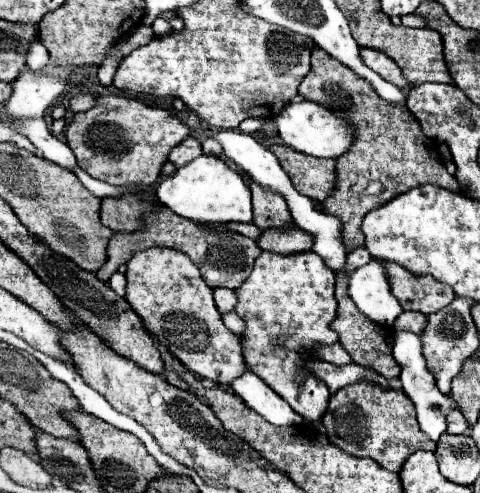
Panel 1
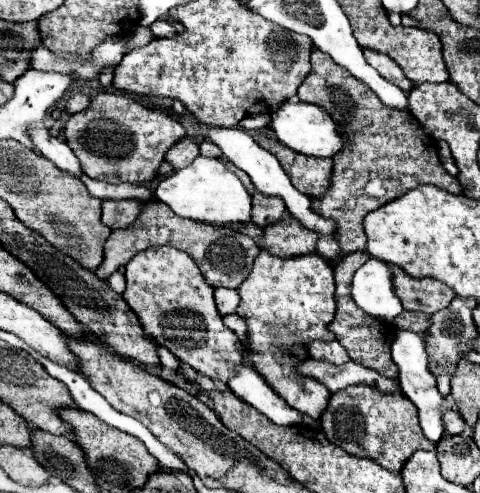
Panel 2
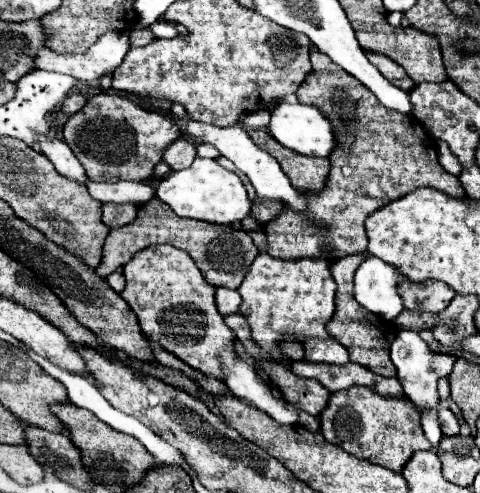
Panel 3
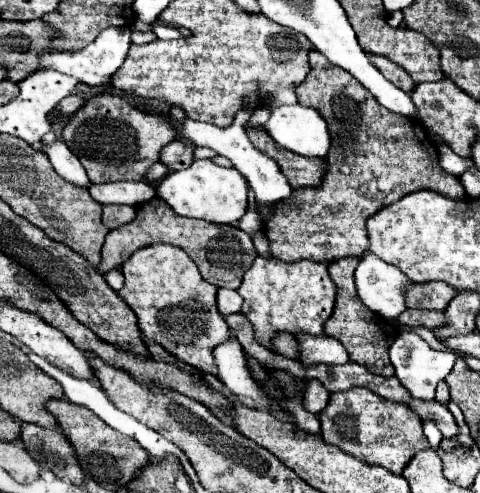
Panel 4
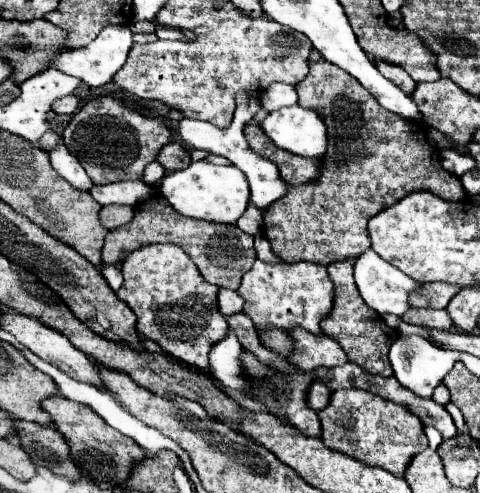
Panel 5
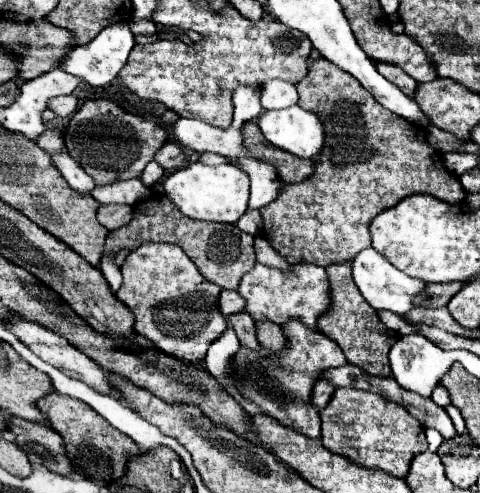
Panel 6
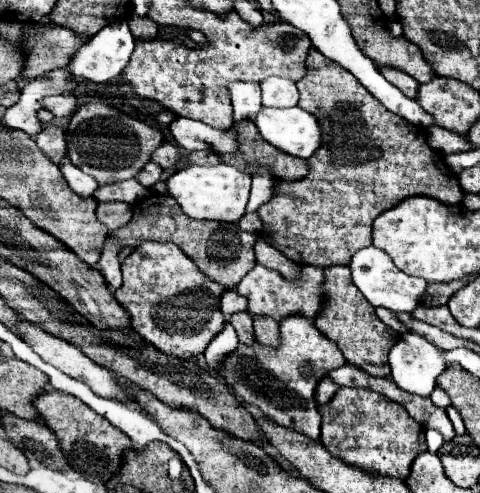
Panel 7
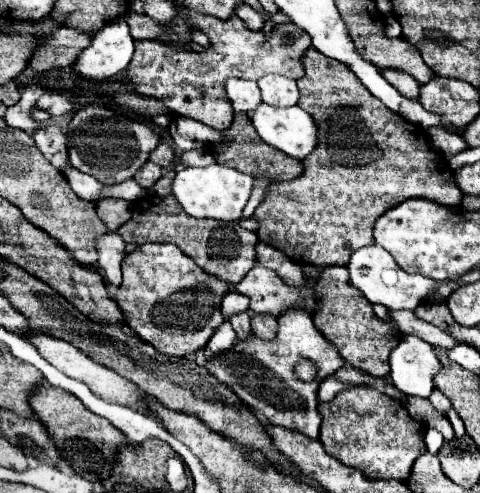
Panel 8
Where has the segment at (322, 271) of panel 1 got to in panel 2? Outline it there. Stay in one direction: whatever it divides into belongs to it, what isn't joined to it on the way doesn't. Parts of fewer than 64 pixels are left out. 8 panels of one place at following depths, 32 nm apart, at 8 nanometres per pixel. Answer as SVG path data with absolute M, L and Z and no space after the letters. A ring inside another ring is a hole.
M262 250L254 260L250 276L238 288L238 294L240 304L236 314L248 324L248 340L244 344L248 354L246 360L294 410L318 420L328 406L330 392L318 380L296 372L296 364L300 360L292 350L294 346L308 346L314 340L336 340L328 330L336 312L332 268L316 254L280 258Z

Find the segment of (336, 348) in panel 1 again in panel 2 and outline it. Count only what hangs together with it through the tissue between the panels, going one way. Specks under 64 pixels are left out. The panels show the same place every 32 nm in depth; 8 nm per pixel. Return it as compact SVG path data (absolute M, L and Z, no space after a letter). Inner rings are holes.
M332 340L332 342L310 342L308 344L308 354L310 358L316 358L316 360L326 360L326 362L332 362L332 364L346 364L350 360L348 352L342 348L342 344L338 340Z

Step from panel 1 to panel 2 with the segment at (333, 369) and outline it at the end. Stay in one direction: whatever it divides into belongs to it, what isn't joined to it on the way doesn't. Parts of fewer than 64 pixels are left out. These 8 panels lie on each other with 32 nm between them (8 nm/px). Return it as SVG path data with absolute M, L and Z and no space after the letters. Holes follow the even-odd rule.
M306 358L300 366L298 372L304 376L312 376L320 380L330 392L338 392L342 388L348 388L352 384L372 384L380 392L396 392L398 386L394 380L380 376L374 370L368 370L356 362L348 362L344 366L328 364L328 362L318 362L312 358Z

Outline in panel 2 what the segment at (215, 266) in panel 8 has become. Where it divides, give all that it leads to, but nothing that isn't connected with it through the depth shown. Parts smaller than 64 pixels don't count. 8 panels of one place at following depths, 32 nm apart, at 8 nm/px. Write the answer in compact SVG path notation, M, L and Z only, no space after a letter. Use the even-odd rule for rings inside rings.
M150 200L132 228L112 232L104 248L104 262L96 270L96 276L100 280L108 280L108 276L114 274L120 266L128 264L128 260L136 256L136 252L146 250L150 246L172 246L186 252L196 262L204 280L212 288L218 286L238 288L250 274L254 258L260 254L260 248L252 238L232 230L230 226L212 226L212 224L200 224L196 220L180 218L166 204L158 200Z

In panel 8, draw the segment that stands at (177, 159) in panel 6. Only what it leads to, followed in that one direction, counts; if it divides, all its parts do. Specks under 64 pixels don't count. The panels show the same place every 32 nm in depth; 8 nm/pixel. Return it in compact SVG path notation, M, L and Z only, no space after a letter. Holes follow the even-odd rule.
M158 144L158 148L150 154L150 160L152 160L154 164L162 166L162 168L168 168L168 166L172 166L174 160L176 160L176 150L174 150L172 146L168 146L168 144Z

